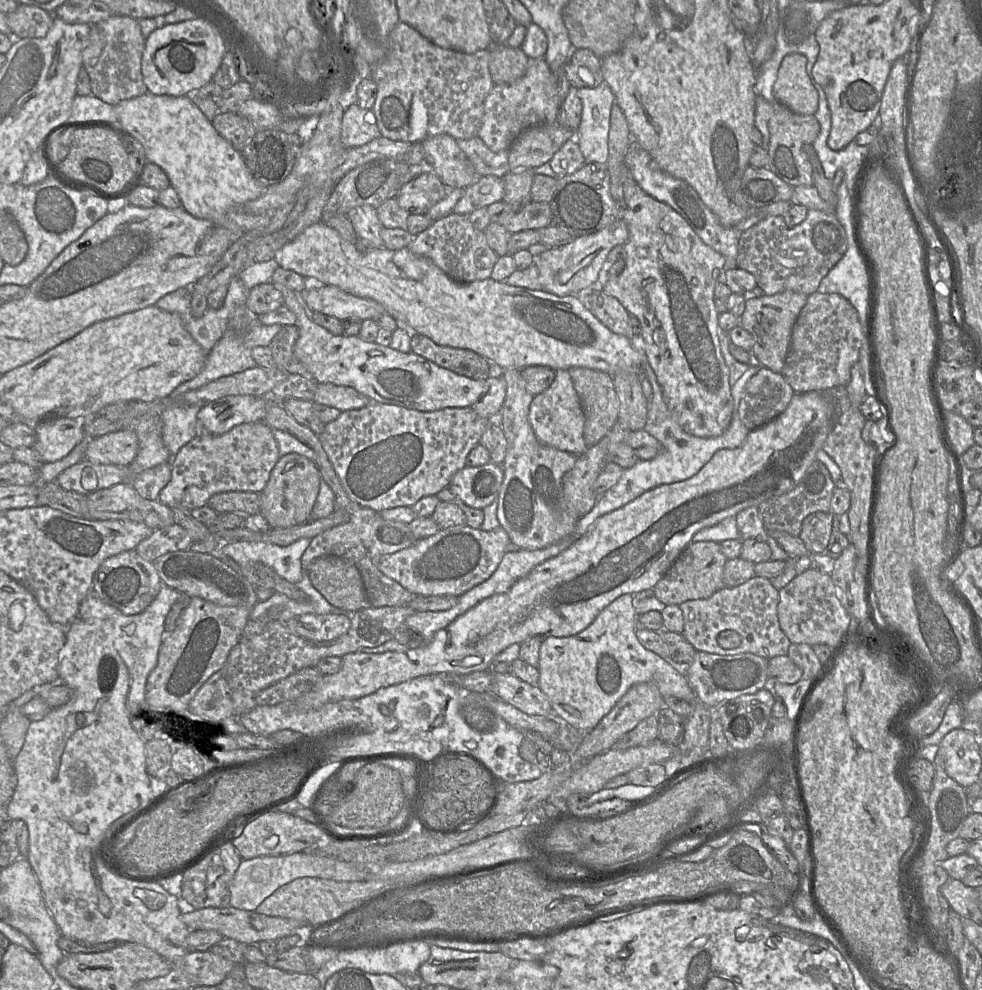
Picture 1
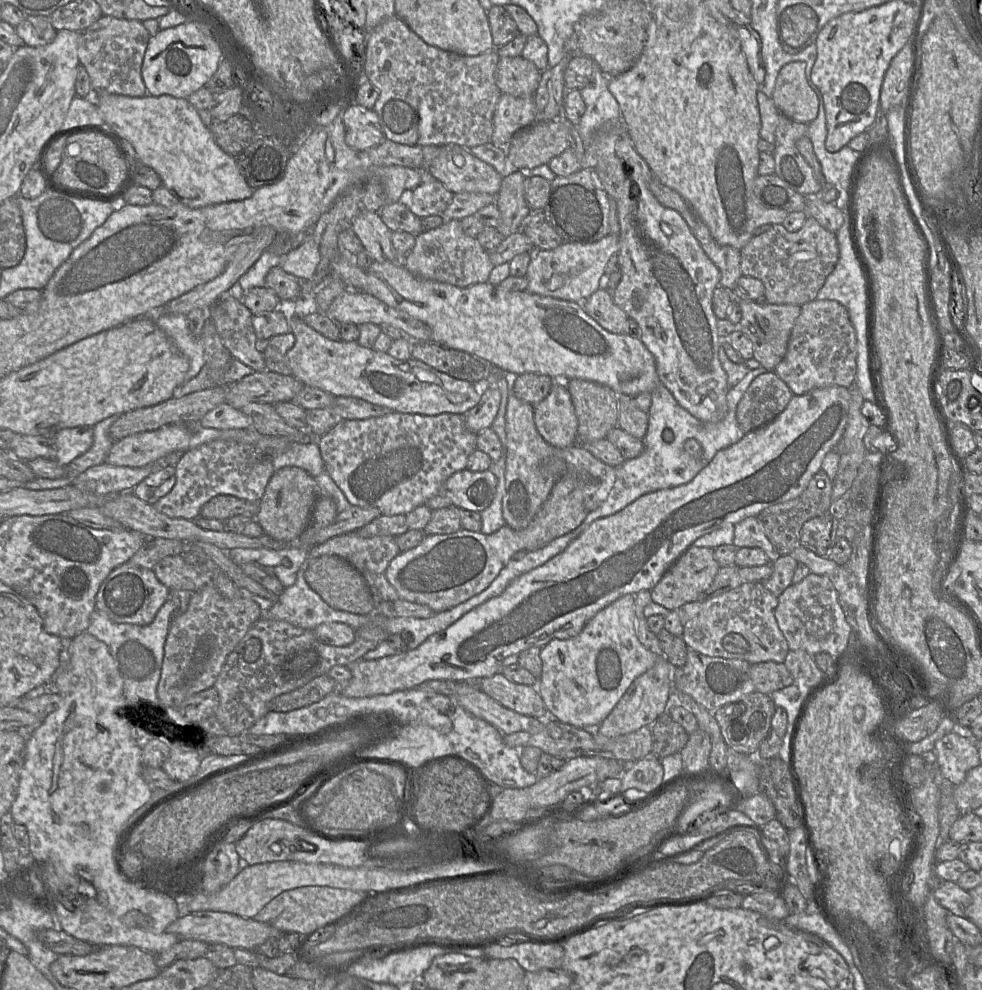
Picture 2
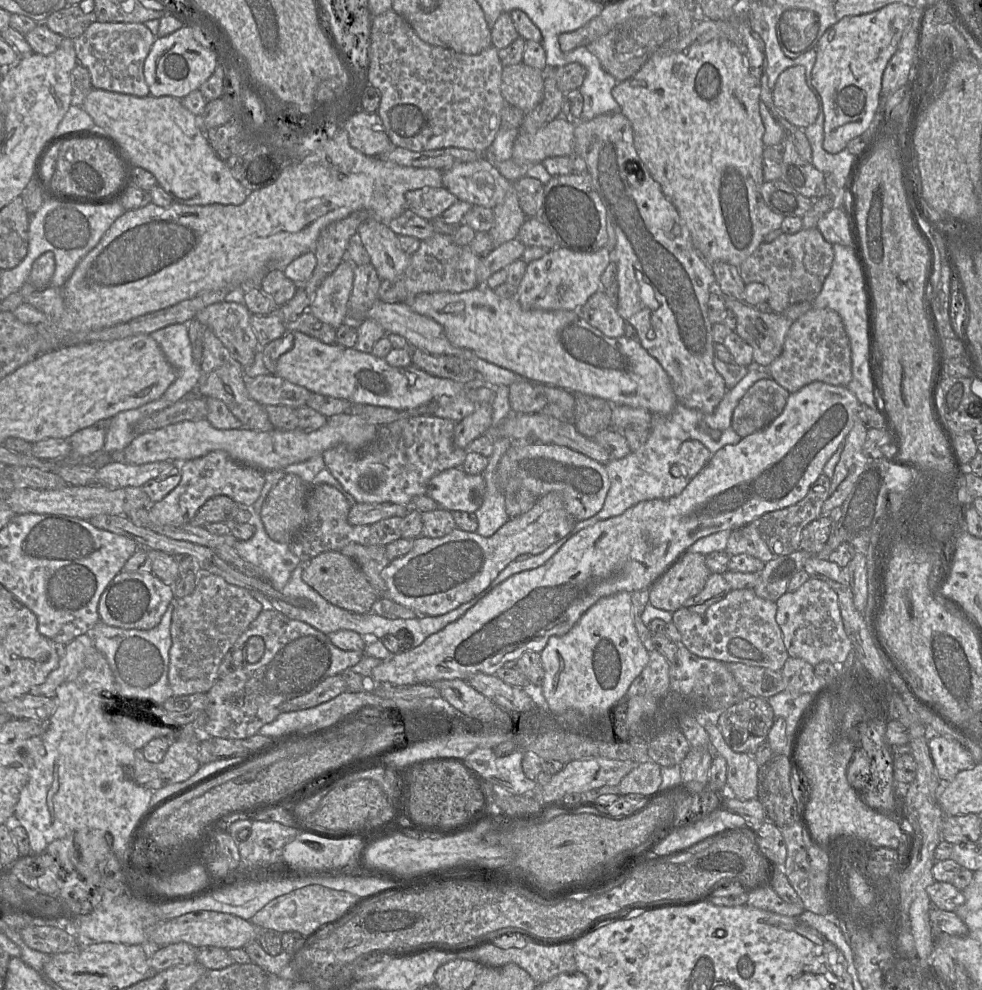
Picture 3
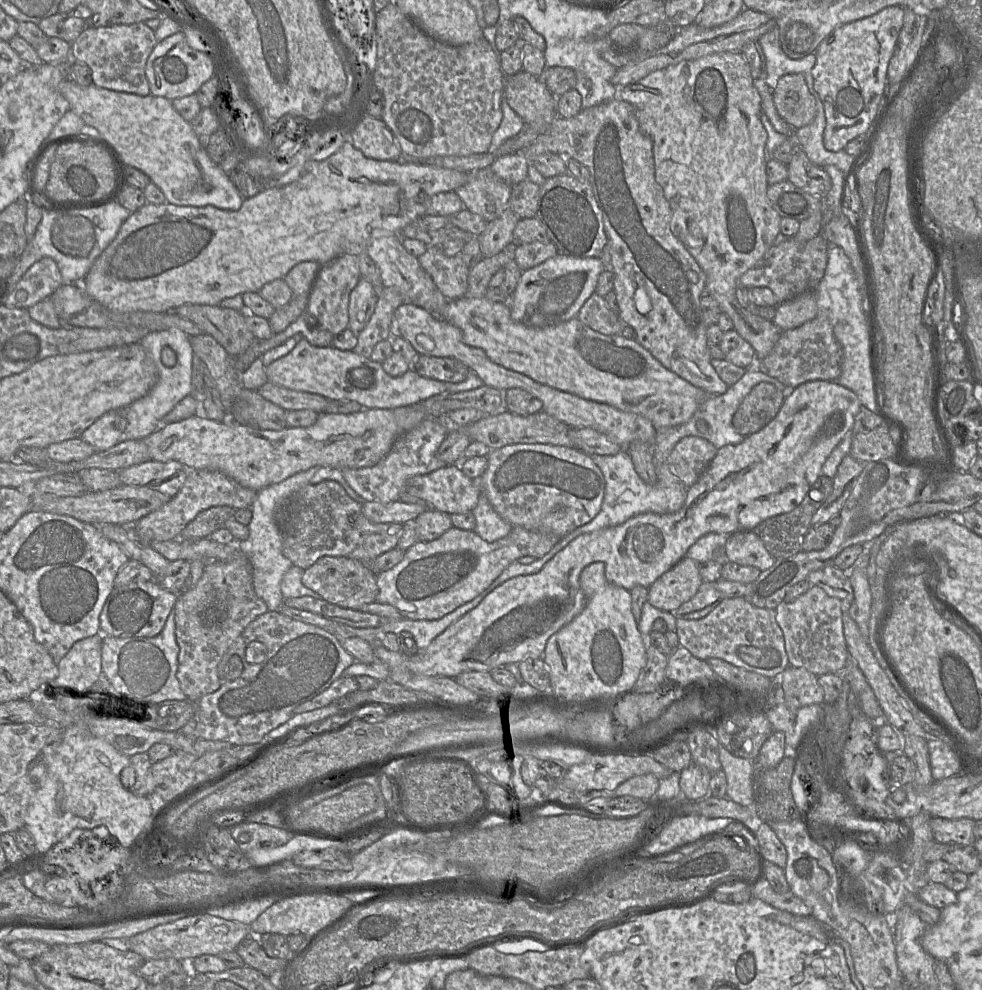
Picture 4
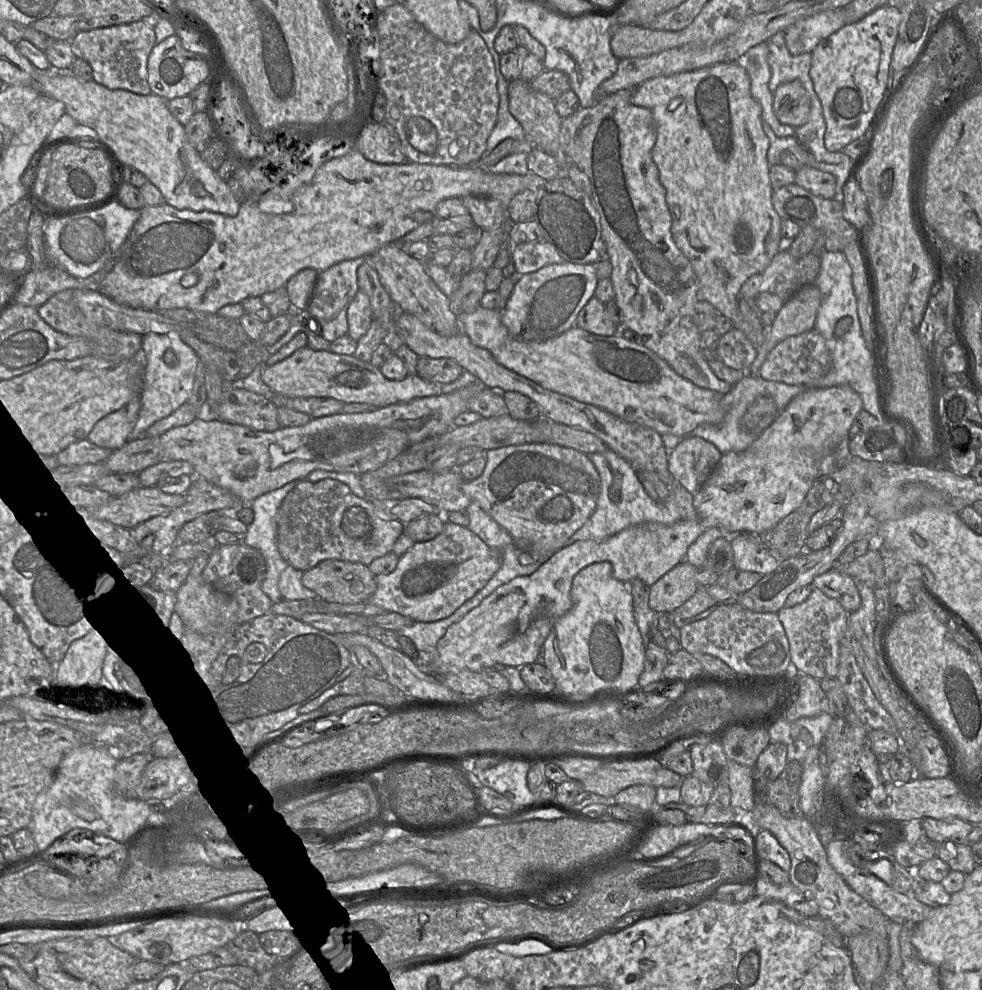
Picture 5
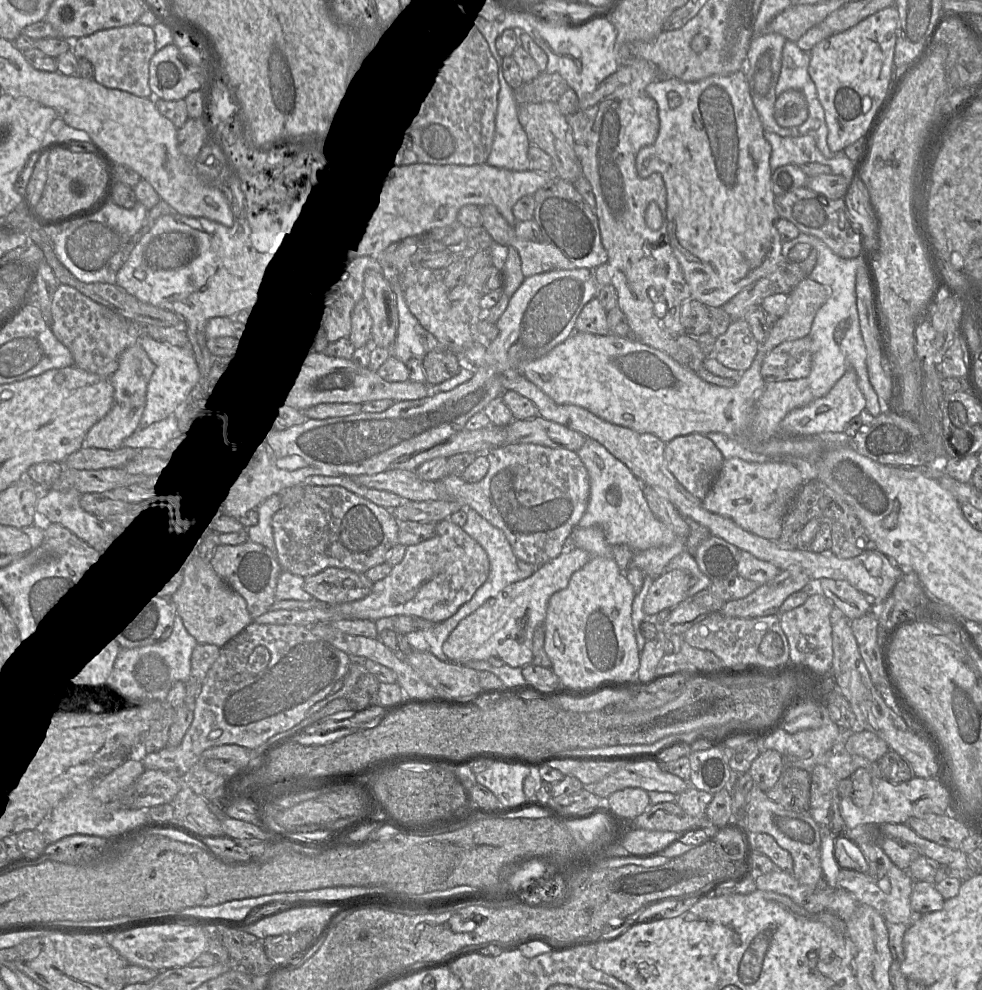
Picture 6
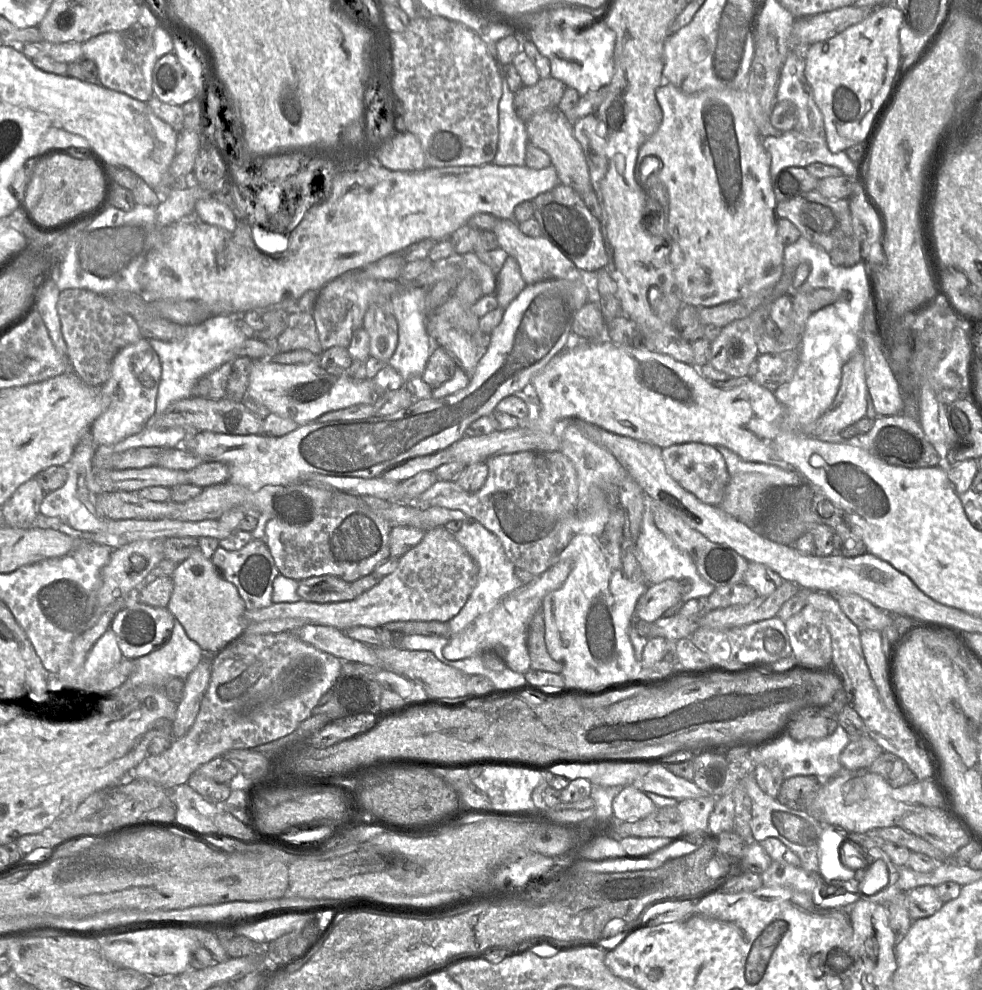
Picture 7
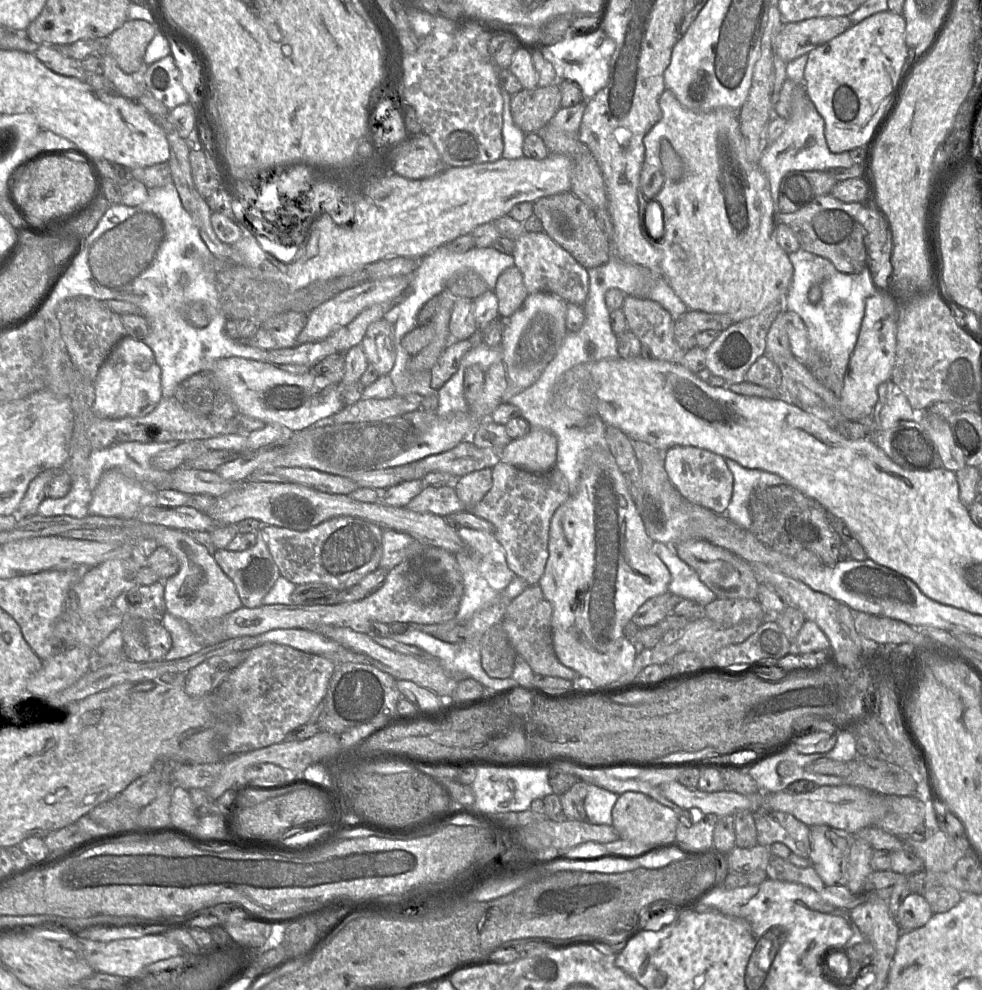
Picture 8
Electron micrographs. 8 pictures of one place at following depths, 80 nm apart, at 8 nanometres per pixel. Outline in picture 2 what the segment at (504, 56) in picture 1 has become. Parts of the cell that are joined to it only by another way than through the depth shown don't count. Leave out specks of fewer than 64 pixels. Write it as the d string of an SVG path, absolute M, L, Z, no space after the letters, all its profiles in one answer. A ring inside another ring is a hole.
M522 55L500 57L496 69L496 83L502 94L516 97L534 96L542 76L542 71Z

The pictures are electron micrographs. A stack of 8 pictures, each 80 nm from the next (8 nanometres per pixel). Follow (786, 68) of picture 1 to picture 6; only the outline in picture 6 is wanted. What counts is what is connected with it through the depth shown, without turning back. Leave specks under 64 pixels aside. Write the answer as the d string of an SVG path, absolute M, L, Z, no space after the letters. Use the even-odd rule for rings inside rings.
M789 89L777 96L774 104L774 118L782 127L798 127L808 118L808 106L804 95Z

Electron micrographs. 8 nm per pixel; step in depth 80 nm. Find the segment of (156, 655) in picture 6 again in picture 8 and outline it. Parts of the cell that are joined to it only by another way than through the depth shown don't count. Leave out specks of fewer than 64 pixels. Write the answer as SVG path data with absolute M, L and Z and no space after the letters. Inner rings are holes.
M167 612L160 620L172 638L172 647L164 657L163 661L174 661L186 658L198 653L203 646L203 642L196 639L196 634L192 632L190 626Z

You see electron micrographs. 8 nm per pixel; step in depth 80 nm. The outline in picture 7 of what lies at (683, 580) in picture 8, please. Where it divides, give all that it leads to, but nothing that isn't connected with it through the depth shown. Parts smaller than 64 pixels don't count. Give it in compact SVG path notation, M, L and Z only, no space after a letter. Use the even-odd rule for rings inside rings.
M648 498L643 512L640 532L633 545L633 554L642 570L644 580L648 584L656 584L666 579L678 581L689 579L691 581L691 589L688 593L682 595L683 604L694 598L708 598L715 587L698 574L691 557L685 551L679 549L668 536L656 527L650 509L650 501Z

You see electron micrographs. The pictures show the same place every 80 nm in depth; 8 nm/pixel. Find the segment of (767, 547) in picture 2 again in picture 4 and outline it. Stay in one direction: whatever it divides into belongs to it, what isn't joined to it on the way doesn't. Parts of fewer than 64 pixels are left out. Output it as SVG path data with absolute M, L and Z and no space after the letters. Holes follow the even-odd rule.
M753 530L730 534L725 542L725 553L728 561L754 566L761 571L770 568L776 560Z

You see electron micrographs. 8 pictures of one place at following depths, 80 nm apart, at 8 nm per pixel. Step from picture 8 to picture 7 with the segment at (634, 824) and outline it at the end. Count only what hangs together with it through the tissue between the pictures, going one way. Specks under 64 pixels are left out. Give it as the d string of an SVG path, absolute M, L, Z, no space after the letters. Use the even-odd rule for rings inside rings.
M627 785L618 789L612 809L613 821L634 822L654 812L657 806L645 792Z

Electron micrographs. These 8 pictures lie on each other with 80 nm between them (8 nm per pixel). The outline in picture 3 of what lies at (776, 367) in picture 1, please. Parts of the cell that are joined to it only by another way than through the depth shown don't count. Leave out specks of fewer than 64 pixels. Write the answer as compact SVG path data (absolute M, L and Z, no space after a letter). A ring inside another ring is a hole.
M720 291L719 293L724 299L727 310L732 311L736 316L736 333L753 348L753 362L763 367L769 366L782 353L787 333L794 321L782 313L773 311L763 313L755 306L739 301Z

